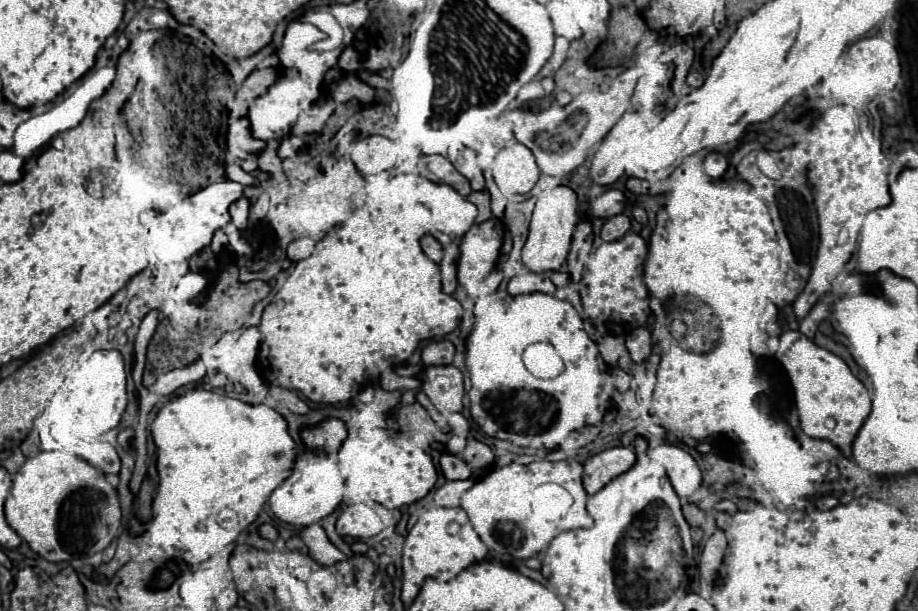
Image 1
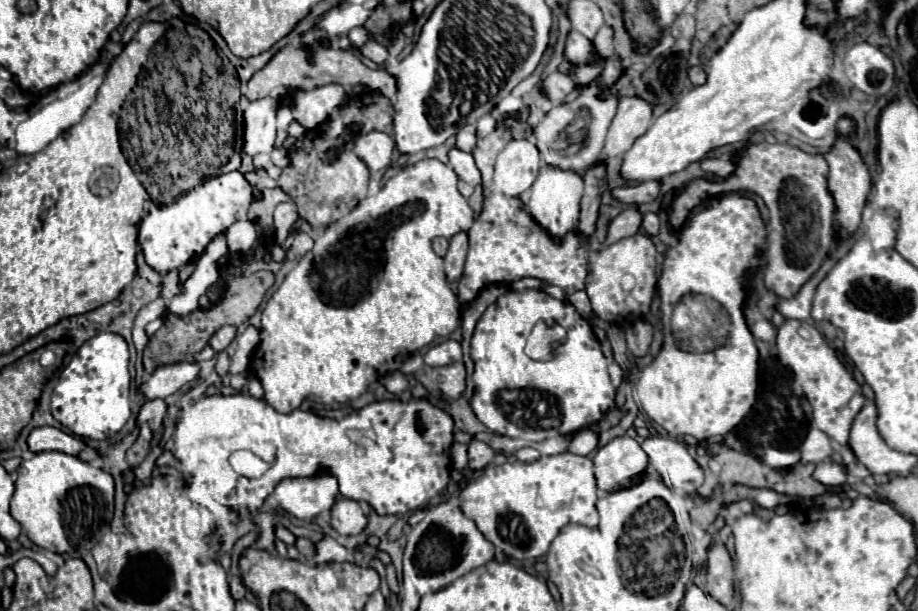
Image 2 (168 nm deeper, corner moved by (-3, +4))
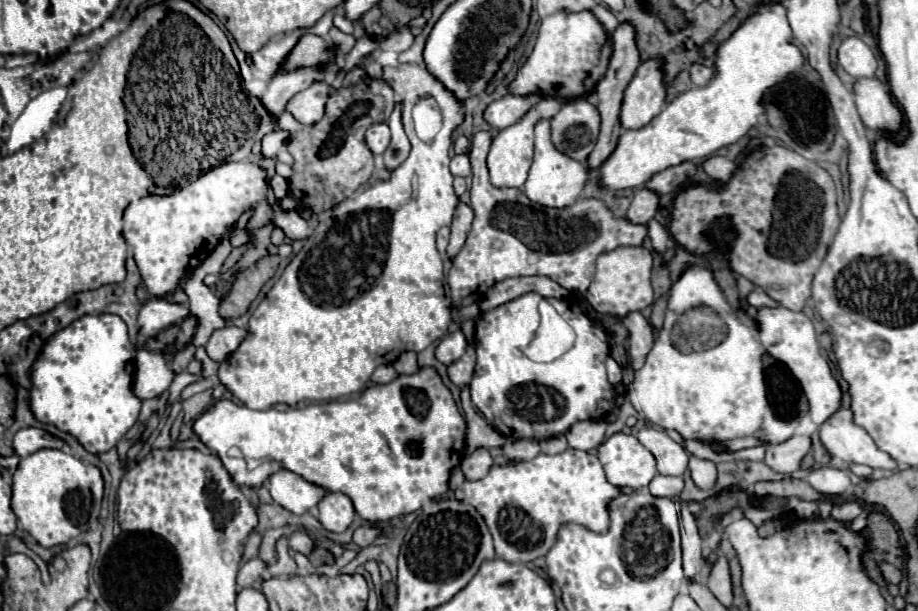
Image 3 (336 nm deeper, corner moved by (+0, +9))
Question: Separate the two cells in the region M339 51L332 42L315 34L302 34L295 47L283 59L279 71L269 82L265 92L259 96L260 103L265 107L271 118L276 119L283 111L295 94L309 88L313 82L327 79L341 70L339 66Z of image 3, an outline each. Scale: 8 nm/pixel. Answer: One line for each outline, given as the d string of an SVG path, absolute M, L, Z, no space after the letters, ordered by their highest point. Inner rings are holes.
M302 34L295 47L283 59L278 73L298 68L318 68L330 77L341 70L338 53L336 46L328 38L315 34Z
M298 68L285 73L277 73L269 82L265 92L259 96L260 103L265 107L271 118L276 119L295 94L309 88L313 82L327 79L318 68Z

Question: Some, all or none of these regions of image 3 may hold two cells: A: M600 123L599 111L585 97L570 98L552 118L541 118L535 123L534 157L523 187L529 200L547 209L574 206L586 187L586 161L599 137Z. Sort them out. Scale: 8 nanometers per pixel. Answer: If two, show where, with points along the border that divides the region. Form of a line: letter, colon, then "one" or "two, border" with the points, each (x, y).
A: two, border (550, 119), (551, 144), (560, 152), (585, 165)

